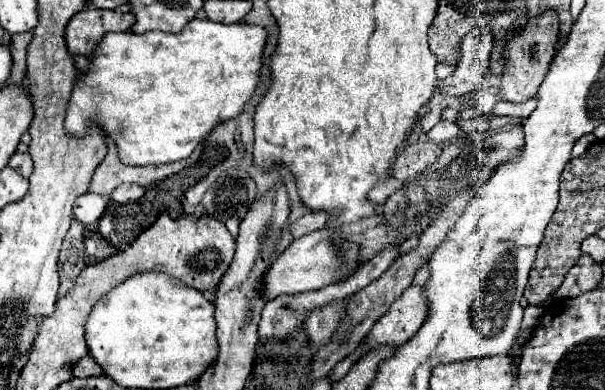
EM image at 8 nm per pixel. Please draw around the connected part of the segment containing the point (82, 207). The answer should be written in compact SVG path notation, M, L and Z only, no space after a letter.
M82 194L80 198L76 198L74 202L74 216L76 220L80 220L86 226L94 226L98 224L98 220L104 216L106 212L106 198L98 196L98 194Z

